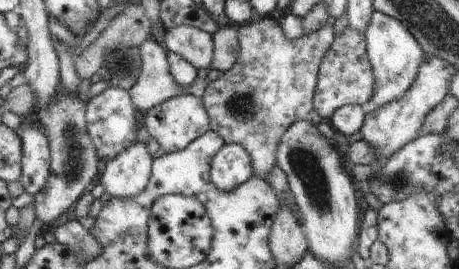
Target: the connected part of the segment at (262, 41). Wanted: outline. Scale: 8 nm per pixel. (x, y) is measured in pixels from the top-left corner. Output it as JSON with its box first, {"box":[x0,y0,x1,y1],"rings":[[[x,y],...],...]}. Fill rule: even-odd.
{"box":[200,17,334,181],"rings":[[[263,17],[256,22],[242,25],[236,31],[238,41],[237,61],[213,82],[209,82],[200,97],[202,106],[209,116],[210,130],[220,135],[224,144],[242,147],[250,159],[252,176],[265,181],[276,165],[275,154],[279,140],[292,123],[304,121],[317,126],[321,118],[312,108],[312,95],[317,81],[320,60],[327,53],[334,40],[332,28],[325,24],[315,33],[288,40],[280,30],[279,21]]]}

